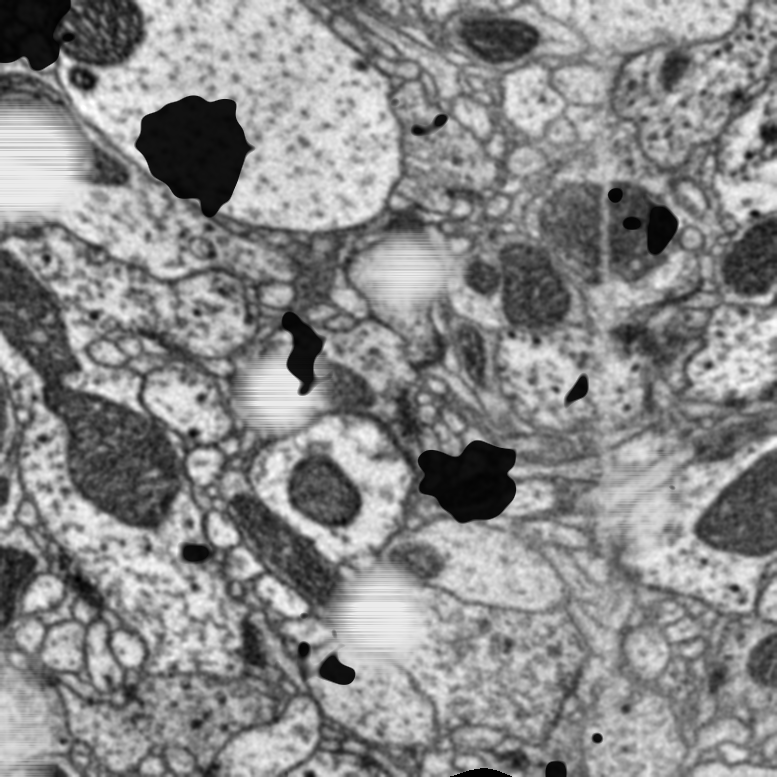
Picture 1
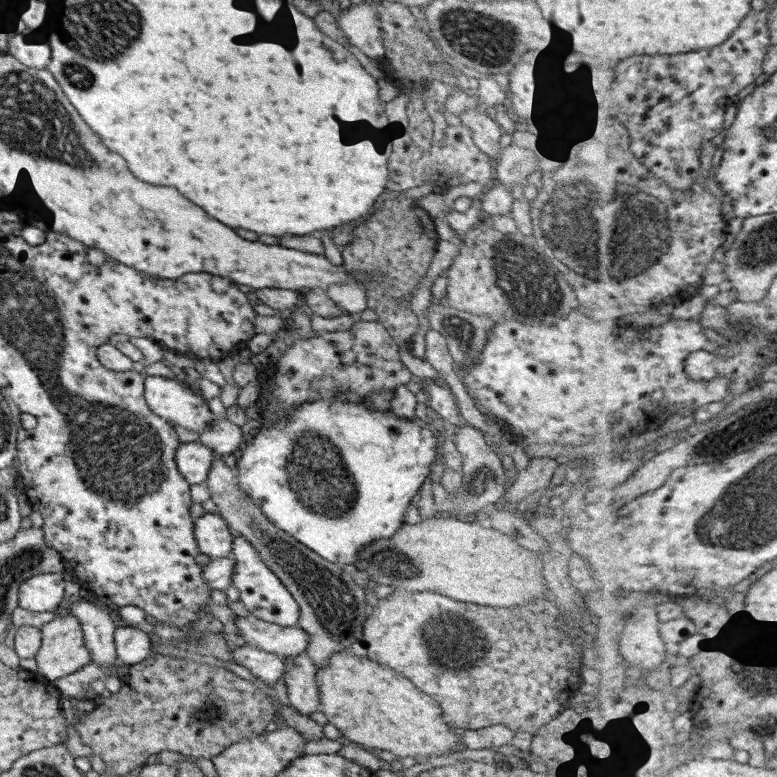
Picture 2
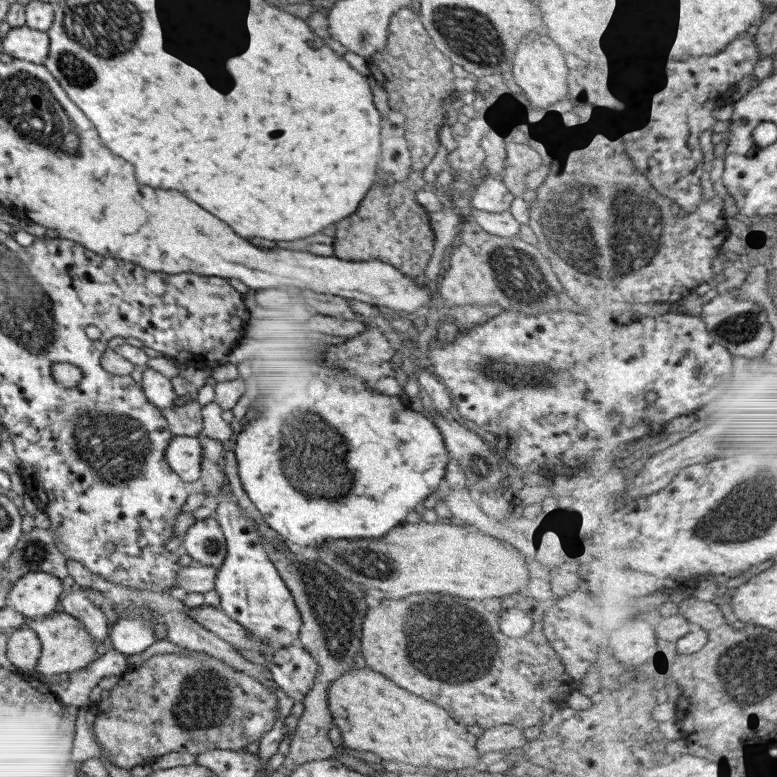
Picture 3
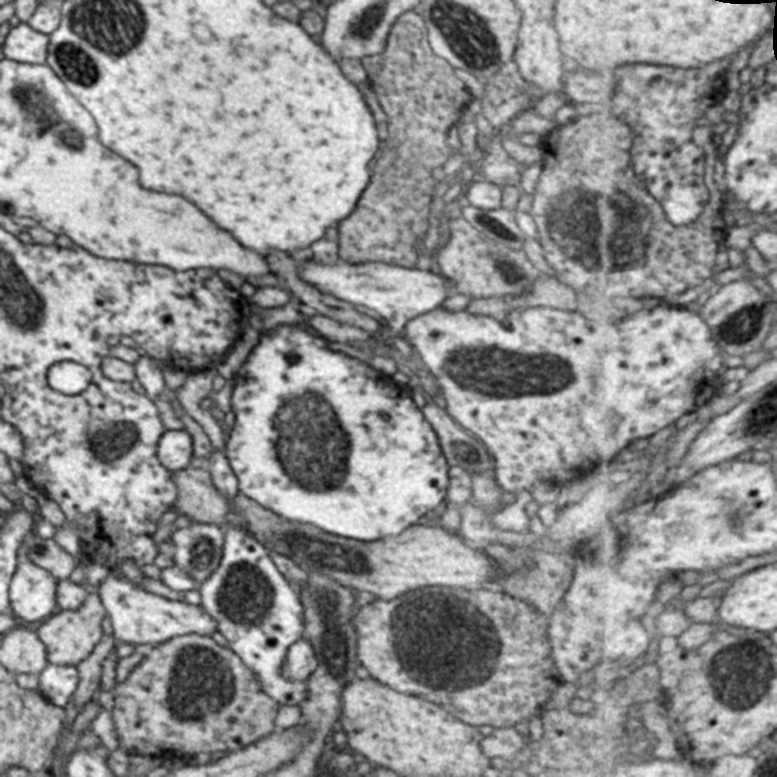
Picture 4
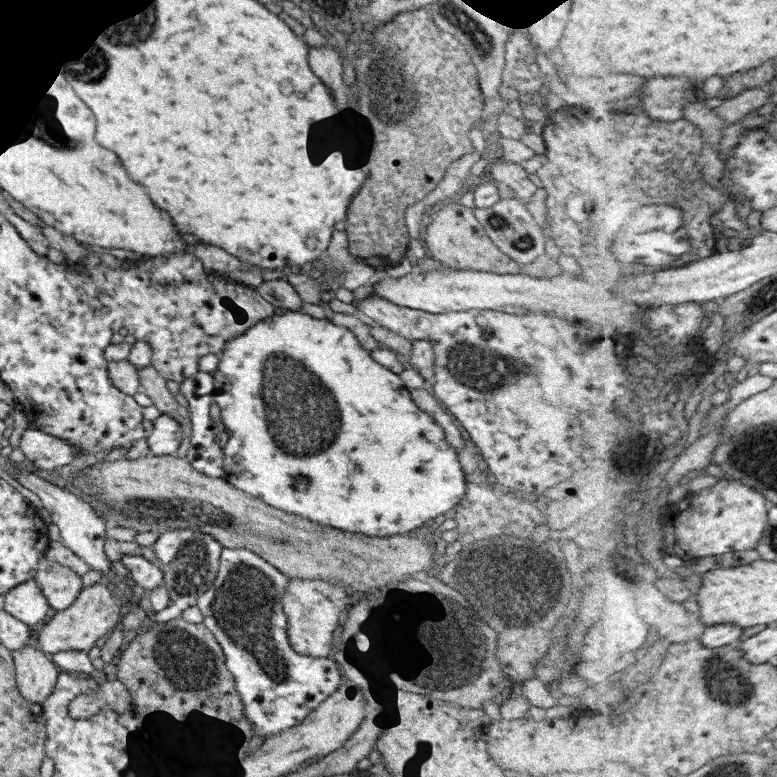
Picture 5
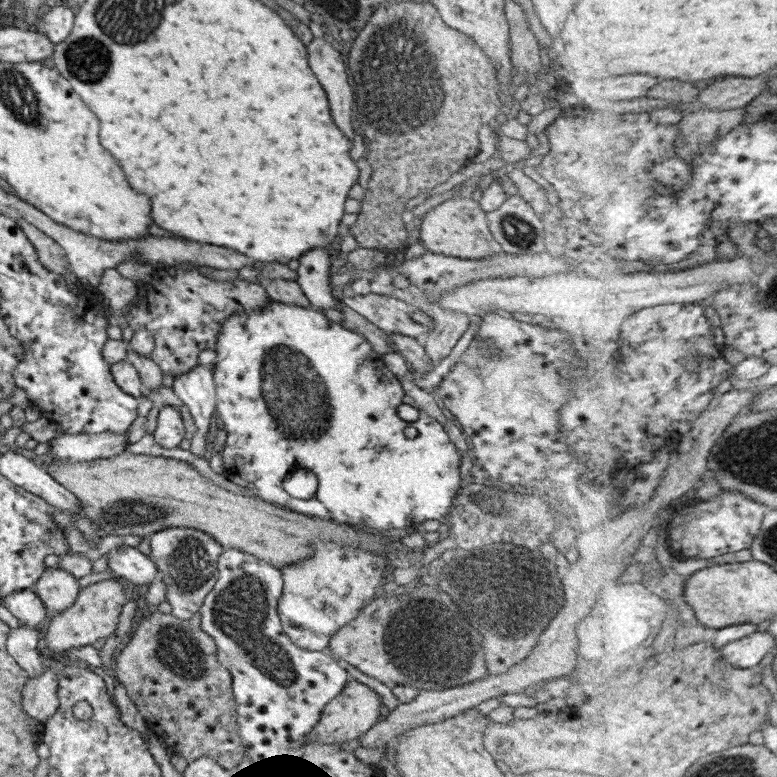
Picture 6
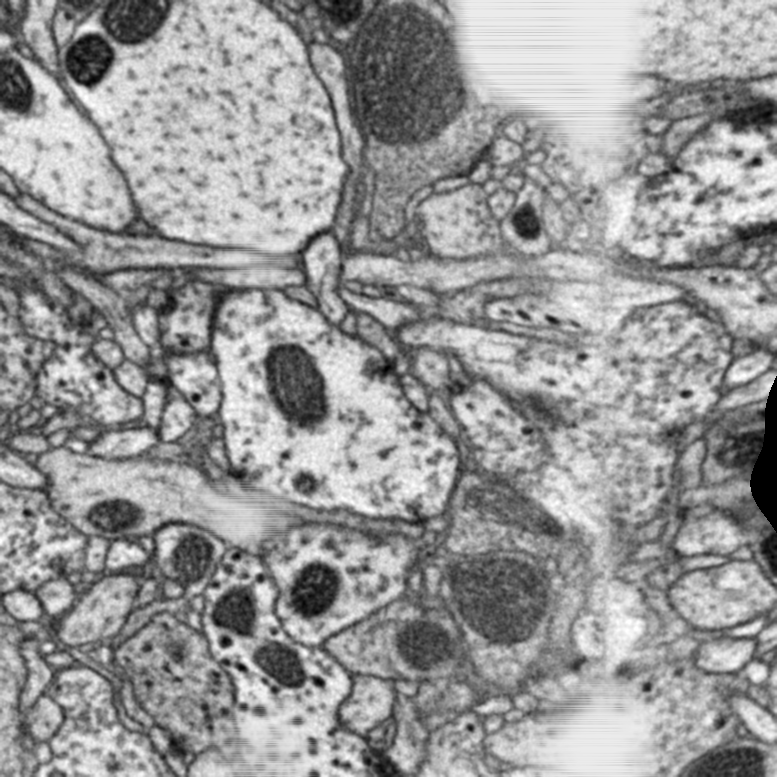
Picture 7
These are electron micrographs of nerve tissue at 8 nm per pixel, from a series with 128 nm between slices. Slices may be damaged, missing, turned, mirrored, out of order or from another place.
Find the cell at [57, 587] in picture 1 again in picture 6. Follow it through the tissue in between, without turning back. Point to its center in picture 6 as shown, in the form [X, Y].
[24, 605]

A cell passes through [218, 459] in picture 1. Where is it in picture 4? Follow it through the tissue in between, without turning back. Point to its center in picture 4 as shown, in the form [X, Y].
[174, 450]

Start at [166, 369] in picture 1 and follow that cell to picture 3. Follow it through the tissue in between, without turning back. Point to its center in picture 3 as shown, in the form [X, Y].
[157, 388]

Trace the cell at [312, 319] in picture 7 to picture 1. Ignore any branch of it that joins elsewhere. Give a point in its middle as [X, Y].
[342, 485]

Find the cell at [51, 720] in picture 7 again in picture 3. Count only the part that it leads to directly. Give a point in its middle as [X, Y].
[23, 647]

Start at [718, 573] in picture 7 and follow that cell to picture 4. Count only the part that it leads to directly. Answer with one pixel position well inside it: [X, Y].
[771, 597]

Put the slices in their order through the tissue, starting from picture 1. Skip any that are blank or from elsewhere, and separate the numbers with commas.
1, 2, 3, 4, 5, 6, 7

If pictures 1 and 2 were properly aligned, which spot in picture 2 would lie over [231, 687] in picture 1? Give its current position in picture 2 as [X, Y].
[231, 687]

